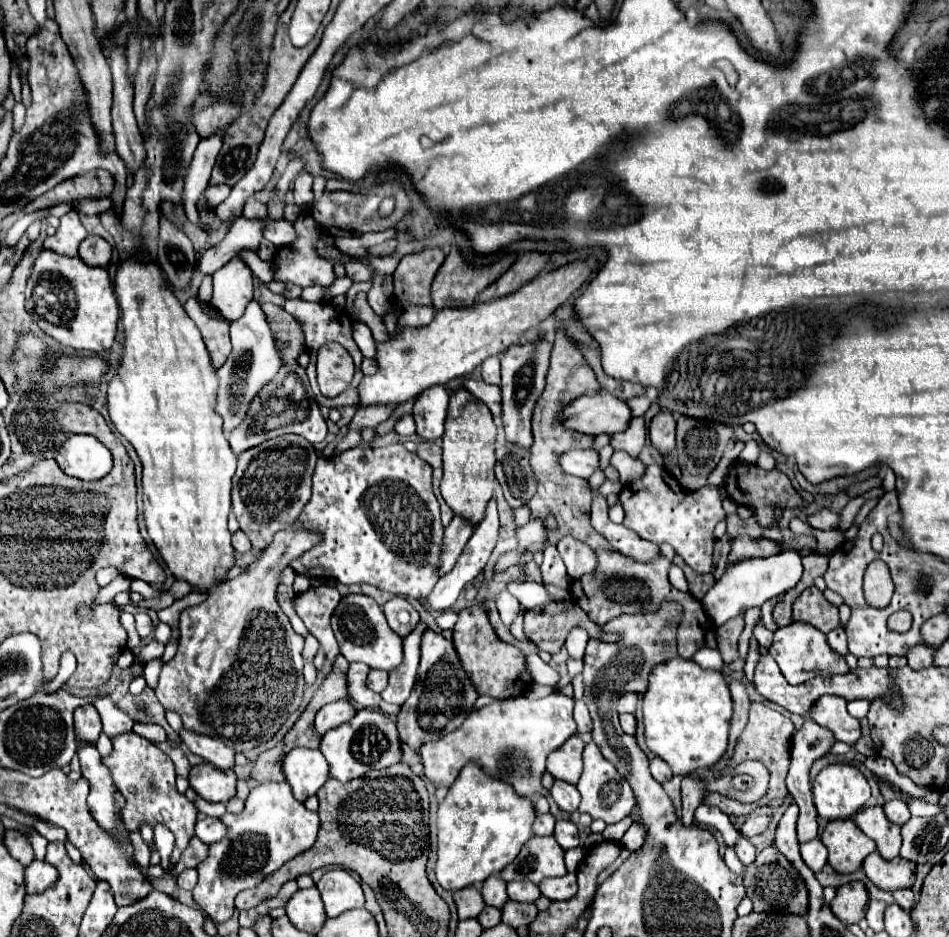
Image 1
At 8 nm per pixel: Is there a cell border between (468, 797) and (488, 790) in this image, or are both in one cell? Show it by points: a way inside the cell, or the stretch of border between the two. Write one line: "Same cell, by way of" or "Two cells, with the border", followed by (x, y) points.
Same cell, by way of (478, 791)

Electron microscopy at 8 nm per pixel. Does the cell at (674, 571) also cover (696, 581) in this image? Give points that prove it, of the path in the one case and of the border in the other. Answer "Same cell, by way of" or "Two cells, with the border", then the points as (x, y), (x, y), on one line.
Two cells, with the border (673, 562), (683, 569), (683, 573), (687, 577), (687, 583), (689, 583), (690, 594)

